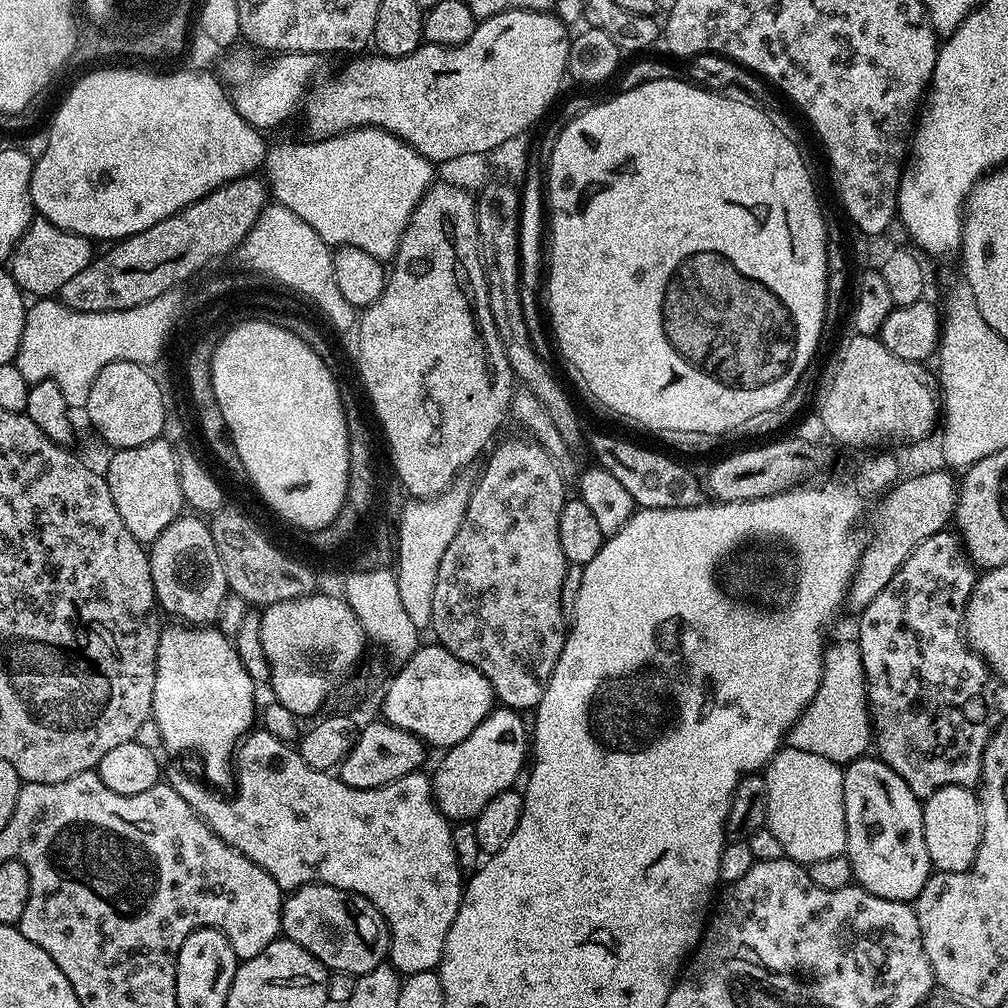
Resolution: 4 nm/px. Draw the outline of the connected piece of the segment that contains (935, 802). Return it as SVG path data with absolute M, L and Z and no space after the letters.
M942 786L922 800L922 834L926 838L926 854L938 872L965 872L978 854L982 840L980 797L972 788Z

